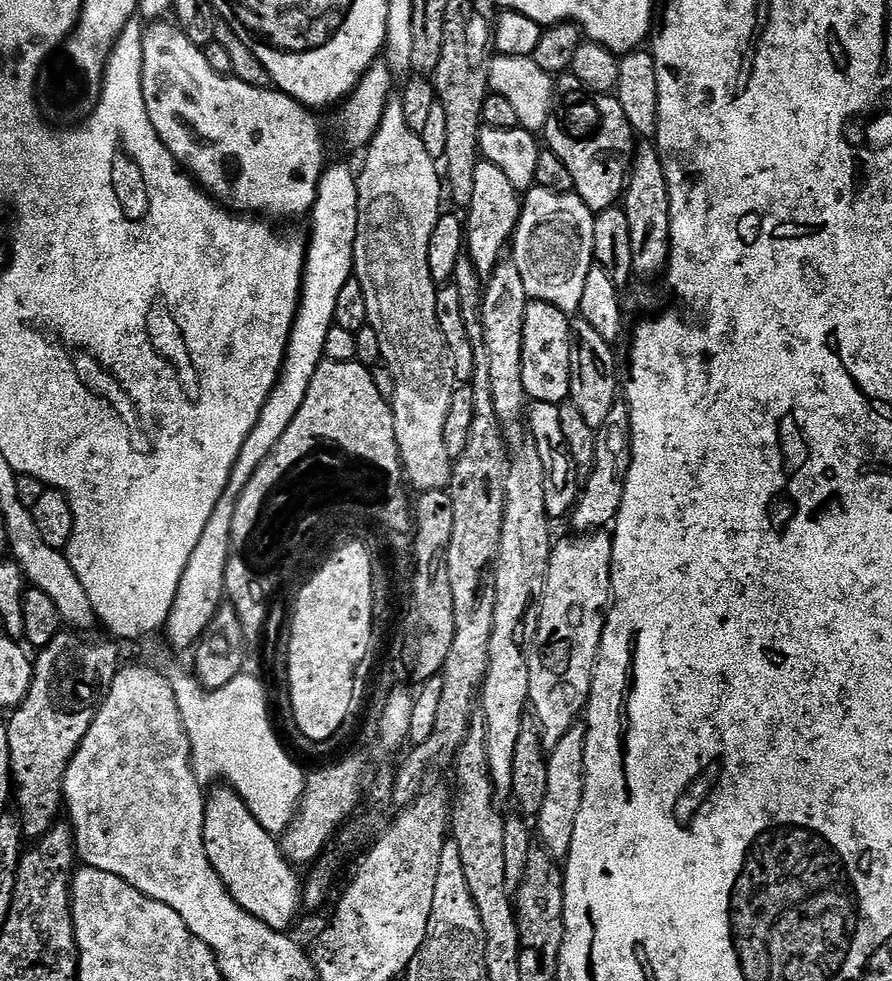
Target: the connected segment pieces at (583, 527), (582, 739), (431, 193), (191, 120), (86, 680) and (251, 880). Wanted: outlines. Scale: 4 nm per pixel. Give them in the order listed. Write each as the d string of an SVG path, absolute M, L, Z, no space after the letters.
M617 402L614 410L606 417L601 428L596 429L596 461L591 472L587 473L582 491L570 513L570 521L577 533L604 530L615 521L622 506L622 494L626 490L626 474L632 461L632 427L627 403Z
M583 723L575 726L558 742L558 746L550 750L547 757L546 770L546 802L542 802L542 810L534 818L534 828L543 851L557 858L567 857L570 842L574 842L574 822L578 822L578 810L582 810L584 797L584 755L586 754L587 727Z
M399 98L388 101L382 122L371 144L367 145L367 152L364 169L359 169L356 181L358 238L354 242L354 276L362 282L362 294L366 294L368 327L378 334L383 363L388 365L390 374L394 374L396 389L390 397L390 403L400 463L407 483L411 487L413 484L417 493L447 489L452 479L454 457L446 450L446 414L450 414L450 402L458 381L452 351L448 349L442 326L438 322L438 285L430 274L430 234L434 234L434 226L438 226L438 218L442 215L442 172L437 161L426 154L420 133L406 126L406 110L402 110Z
M152 22L144 28L144 65L142 66L142 90L146 98L146 110L150 114L150 122L158 134L160 141L170 150L170 154L187 175L191 176L213 200L236 214L263 214L272 216L304 216L311 213L316 201L316 191L320 185L320 176L324 173L324 140L320 137L320 124L315 120L313 113L304 105L298 103L293 96L288 96L279 90L255 88L248 84L247 79L237 78L235 75L223 76L210 67L206 62L204 50L194 46L190 38L175 23Z
M62 630L54 642L39 649L30 690L6 720L14 804L24 835L32 842L45 836L61 819L66 770L122 667L120 652L111 639L87 640L84 636Z
M216 787L220 788L209 791L204 802L204 845L212 869L218 874L218 878L222 878L226 890L234 898L234 902L242 906L242 910L254 914L254 918L266 922L266 926L270 926L275 932L291 929L296 915L302 912L302 880L301 877L296 877L297 869L284 857L279 839L264 829L258 818L254 818L254 814L250 814L244 799L233 788Z

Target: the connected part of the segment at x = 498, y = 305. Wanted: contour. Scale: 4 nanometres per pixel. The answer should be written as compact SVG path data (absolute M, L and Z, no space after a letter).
M506 258L496 265L487 277L482 302L484 338L490 356L494 408L501 424L511 426L519 420L521 423L528 402L522 383L522 331L526 306L530 301L515 260Z

